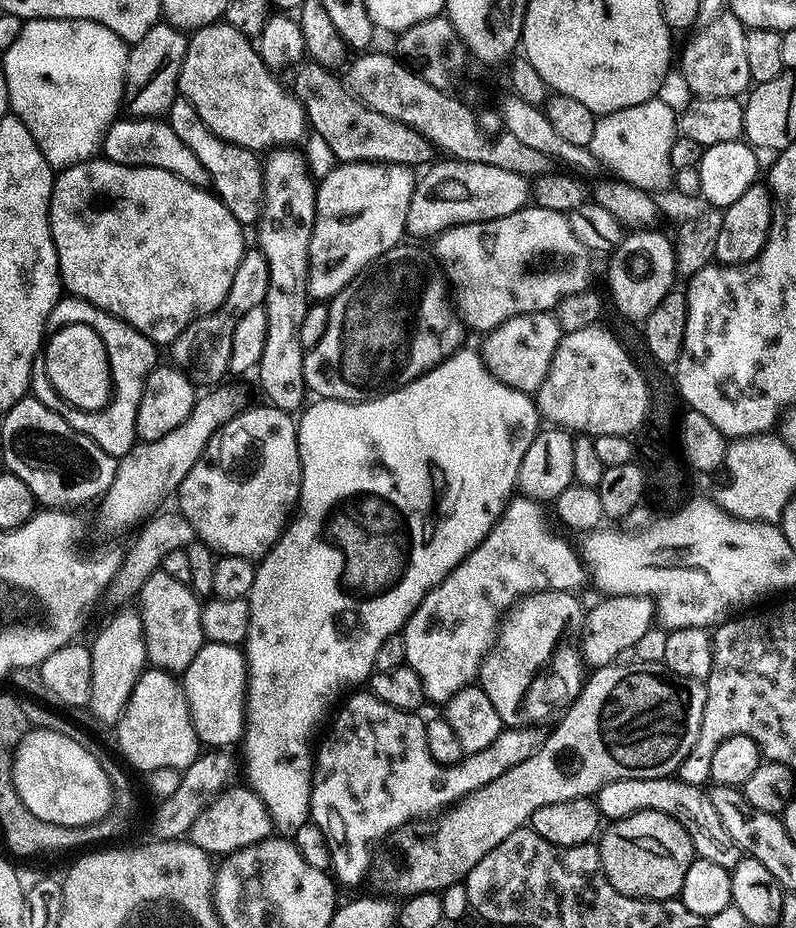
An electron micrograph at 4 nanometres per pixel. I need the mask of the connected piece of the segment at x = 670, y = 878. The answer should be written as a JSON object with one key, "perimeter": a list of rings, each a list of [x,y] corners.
{"perimeter":[[[664,818],[613,820],[607,828],[599,833],[598,840],[601,845],[608,844],[600,857],[614,890],[639,900],[665,901],[679,897],[682,882],[686,882],[686,870],[690,870],[694,856],[692,840],[685,832]]]}

